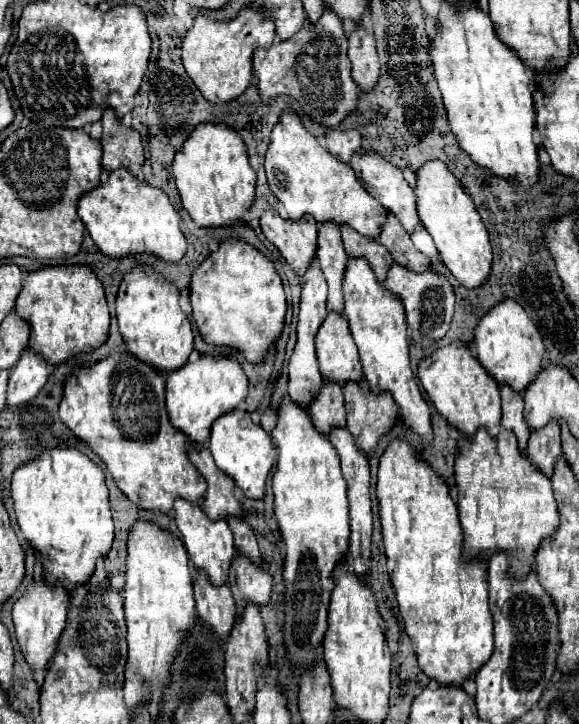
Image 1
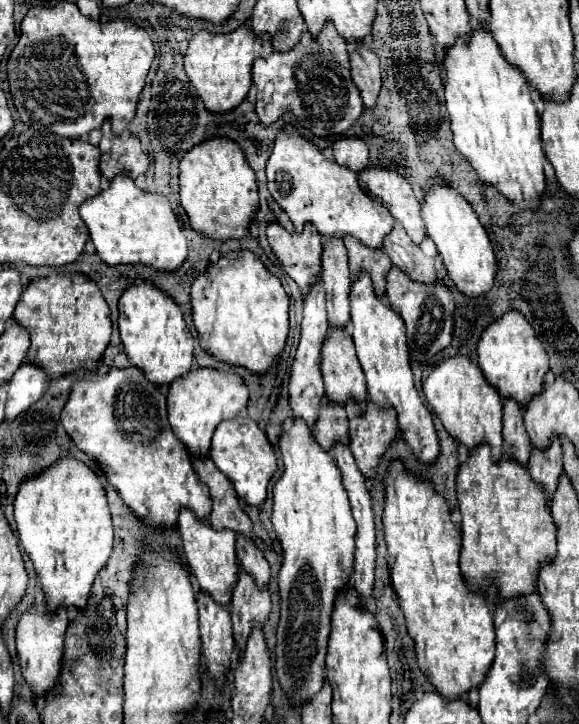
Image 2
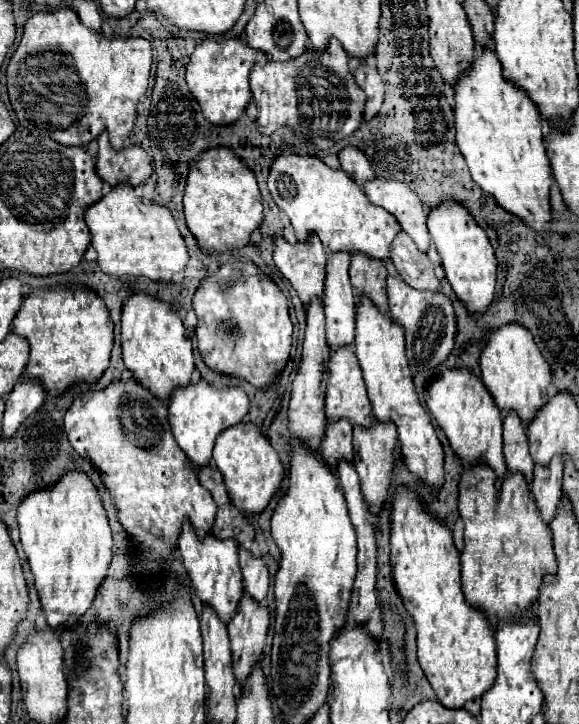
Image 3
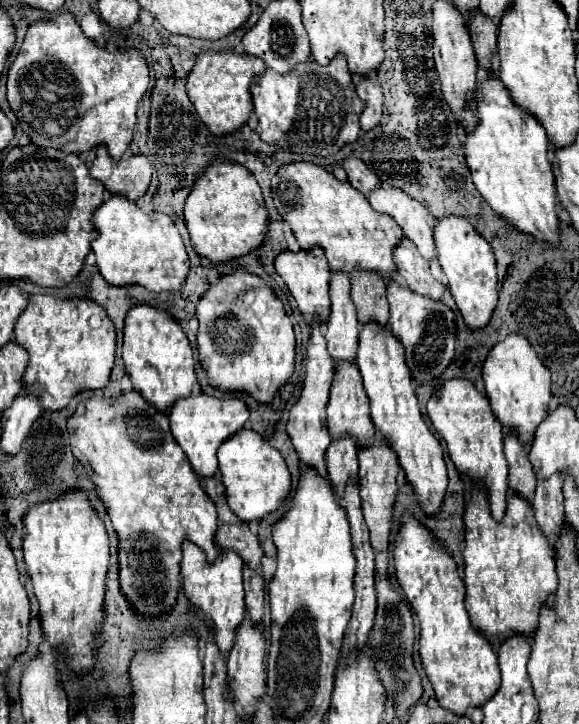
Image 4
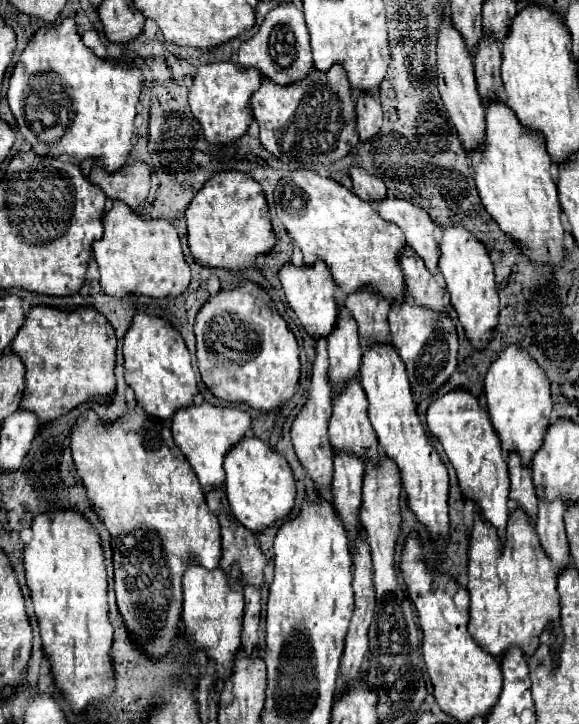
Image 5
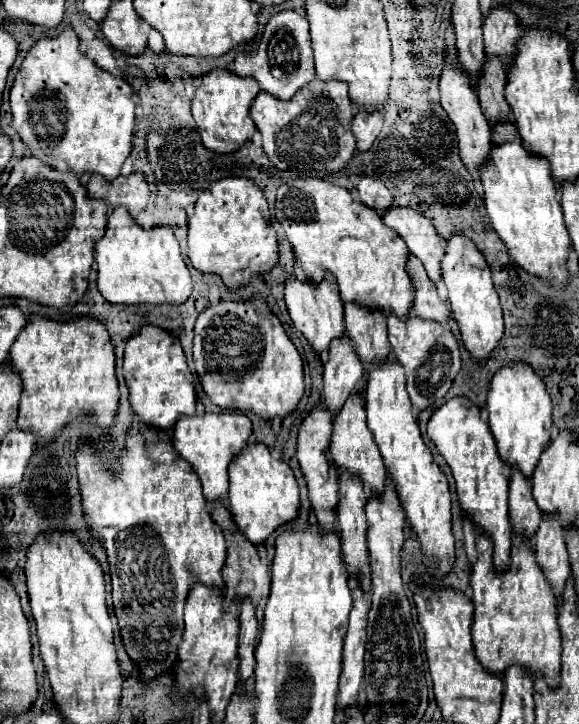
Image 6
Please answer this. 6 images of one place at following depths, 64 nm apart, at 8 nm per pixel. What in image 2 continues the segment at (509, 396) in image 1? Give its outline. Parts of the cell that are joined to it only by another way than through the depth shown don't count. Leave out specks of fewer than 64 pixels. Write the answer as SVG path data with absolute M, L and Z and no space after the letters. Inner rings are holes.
M504 398L504 444L508 444L512 448L512 456L514 460L518 460L520 464L528 464L528 456L530 456L530 440L528 440L528 432L522 424L522 404L514 402L510 398Z

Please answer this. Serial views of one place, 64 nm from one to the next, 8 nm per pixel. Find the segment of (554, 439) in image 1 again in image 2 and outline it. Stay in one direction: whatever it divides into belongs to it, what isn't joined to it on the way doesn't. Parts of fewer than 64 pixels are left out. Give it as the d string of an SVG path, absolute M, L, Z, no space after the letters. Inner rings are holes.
M552 440L552 444L544 448L532 448L530 460L528 460L528 472L530 476L542 484L548 498L552 498L556 490L558 476L562 472L562 444L560 440Z

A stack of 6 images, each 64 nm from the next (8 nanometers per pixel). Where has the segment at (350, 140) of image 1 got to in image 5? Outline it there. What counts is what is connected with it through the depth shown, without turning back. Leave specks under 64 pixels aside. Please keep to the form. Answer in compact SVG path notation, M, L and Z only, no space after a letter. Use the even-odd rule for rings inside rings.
M354 166L350 168L350 178L352 178L352 188L354 192L362 198L362 200L378 200L378 198L384 198L386 196L386 186L380 178L368 174L366 170Z

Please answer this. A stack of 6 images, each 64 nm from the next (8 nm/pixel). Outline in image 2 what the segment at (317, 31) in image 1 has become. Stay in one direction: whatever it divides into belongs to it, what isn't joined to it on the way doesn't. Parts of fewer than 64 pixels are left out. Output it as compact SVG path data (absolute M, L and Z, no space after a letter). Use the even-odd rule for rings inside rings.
M324 24L318 36L312 36L310 32L302 32L302 38L296 46L292 46L288 52L272 52L268 58L258 58L254 60L252 66L252 82L256 88L256 112L260 122L270 124L278 120L284 112L292 112L296 120L300 122L298 126L310 134L310 136L338 136L344 134L354 120L362 112L362 98L358 88L354 86L350 78L350 62L348 62L348 52L346 52L346 40L336 34L336 28L332 24Z

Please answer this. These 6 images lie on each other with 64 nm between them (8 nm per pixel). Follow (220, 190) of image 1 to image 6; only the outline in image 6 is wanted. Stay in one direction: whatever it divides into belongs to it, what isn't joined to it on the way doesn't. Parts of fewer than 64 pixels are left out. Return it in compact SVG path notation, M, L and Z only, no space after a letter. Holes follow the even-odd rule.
M222 178L200 194L194 214L188 218L188 258L196 270L218 274L230 288L248 284L252 274L266 272L278 262L268 202L252 180Z

